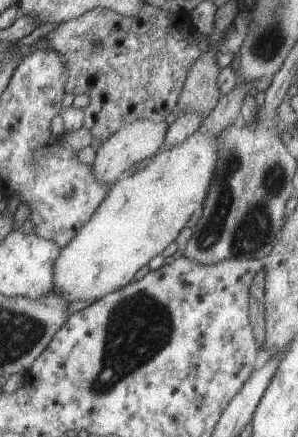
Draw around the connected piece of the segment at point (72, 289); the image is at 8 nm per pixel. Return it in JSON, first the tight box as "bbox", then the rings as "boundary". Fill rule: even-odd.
{"bbox":[53,131,218,303],"boundary":[[[197,131],[180,145],[162,148],[159,154],[145,162],[147,167],[144,170],[117,180],[109,188],[89,222],[61,249],[61,253],[55,259],[53,294],[65,297],[67,303],[77,302],[77,299],[97,301],[135,280],[136,274],[148,265],[152,258],[161,255],[187,226],[197,208],[203,206],[208,186],[215,174],[215,161],[218,159],[217,138],[218,136],[209,139],[207,135]]]}

